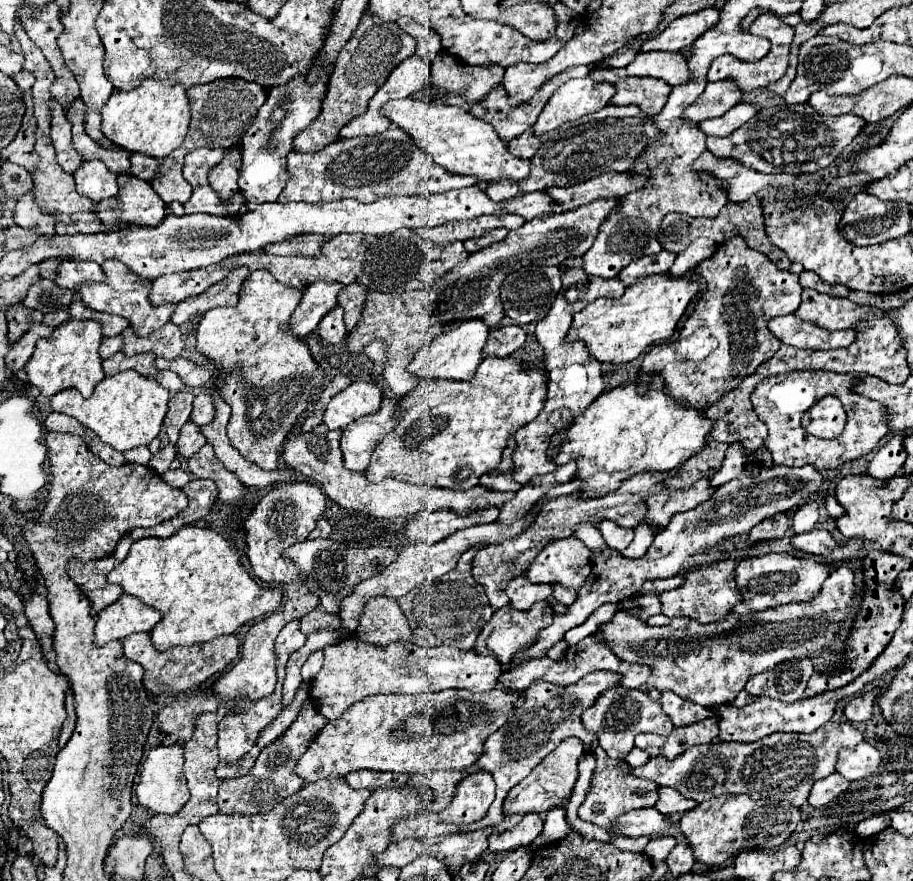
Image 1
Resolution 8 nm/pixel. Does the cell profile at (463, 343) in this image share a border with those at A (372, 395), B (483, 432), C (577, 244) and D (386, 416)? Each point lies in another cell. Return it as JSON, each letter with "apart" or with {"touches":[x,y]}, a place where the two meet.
{"A":"apart","B":{"touches":[454,379]},"C":{"touches":[473,319]},"D":"apart"}

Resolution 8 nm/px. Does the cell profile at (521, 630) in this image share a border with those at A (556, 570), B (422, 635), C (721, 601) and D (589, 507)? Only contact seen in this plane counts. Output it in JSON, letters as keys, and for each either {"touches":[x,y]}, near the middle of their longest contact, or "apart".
{"A":"apart","B":{"touches":[482,629]},"C":"apart","D":{"touches":[501,606]}}

